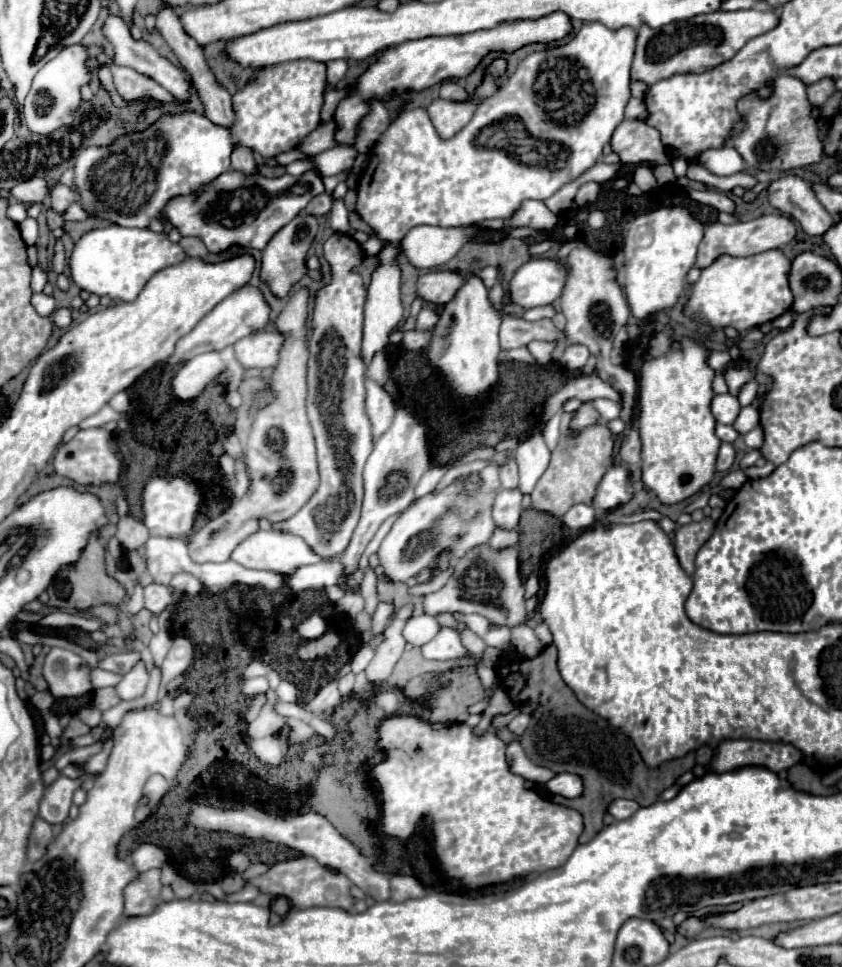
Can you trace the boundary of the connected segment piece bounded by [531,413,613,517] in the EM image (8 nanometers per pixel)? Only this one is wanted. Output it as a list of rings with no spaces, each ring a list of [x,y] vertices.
[[[563,413],[561,437],[555,451],[551,451],[549,469],[543,473],[543,477],[535,485],[535,491],[531,493],[531,505],[555,517],[563,517],[569,511],[569,507],[575,503],[589,505],[593,501],[593,491],[597,491],[601,475],[605,475],[605,471],[611,467],[613,461],[613,435],[607,423],[597,421],[577,433],[571,433],[569,423],[573,417],[575,413]]]

